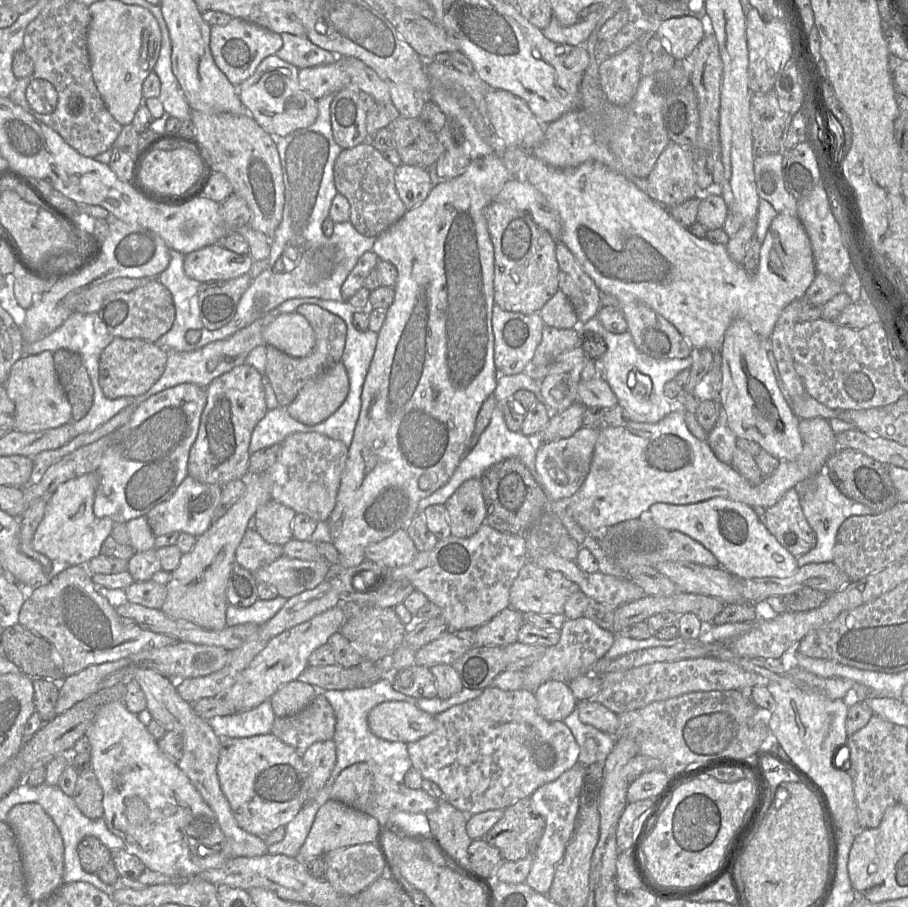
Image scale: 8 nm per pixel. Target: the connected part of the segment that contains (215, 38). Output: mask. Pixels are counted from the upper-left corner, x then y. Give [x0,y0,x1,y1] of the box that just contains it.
[210,18,282,87]

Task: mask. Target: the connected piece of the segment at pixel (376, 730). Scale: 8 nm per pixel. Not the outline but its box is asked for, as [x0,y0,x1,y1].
[368,701,436,743]

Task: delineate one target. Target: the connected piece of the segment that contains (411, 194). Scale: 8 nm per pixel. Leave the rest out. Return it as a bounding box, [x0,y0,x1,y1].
[395,164,433,211]

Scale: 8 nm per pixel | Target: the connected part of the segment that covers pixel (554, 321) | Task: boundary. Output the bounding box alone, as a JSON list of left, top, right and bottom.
[538,290,580,329]

